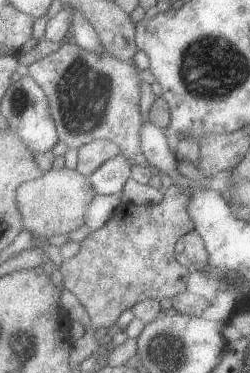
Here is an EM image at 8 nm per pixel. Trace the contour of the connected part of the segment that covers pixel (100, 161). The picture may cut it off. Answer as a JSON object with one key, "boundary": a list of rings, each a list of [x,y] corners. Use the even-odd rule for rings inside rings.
{"boundary":[[[98,139],[81,146],[78,150],[78,169],[86,176],[93,174],[110,159],[123,153],[123,148],[114,141]]]}

